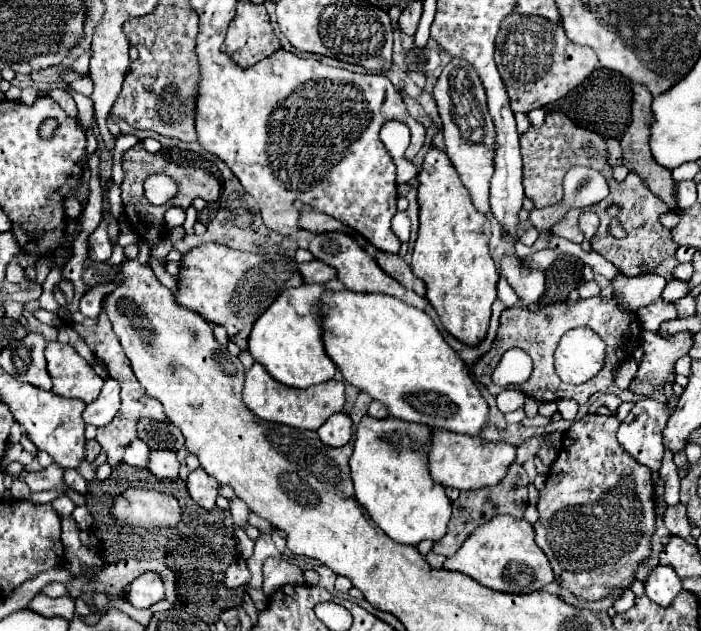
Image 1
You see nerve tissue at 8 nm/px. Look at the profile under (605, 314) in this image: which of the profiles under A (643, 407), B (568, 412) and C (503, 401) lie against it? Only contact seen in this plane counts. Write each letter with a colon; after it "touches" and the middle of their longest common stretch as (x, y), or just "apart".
A: apart
B: touches (569, 398)
C: touches (522, 391)

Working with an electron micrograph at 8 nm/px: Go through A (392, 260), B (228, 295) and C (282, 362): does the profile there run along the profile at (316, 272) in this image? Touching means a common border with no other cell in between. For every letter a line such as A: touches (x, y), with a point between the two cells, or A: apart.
A: apart
B: touches (300, 273)
C: touches (313, 283)

